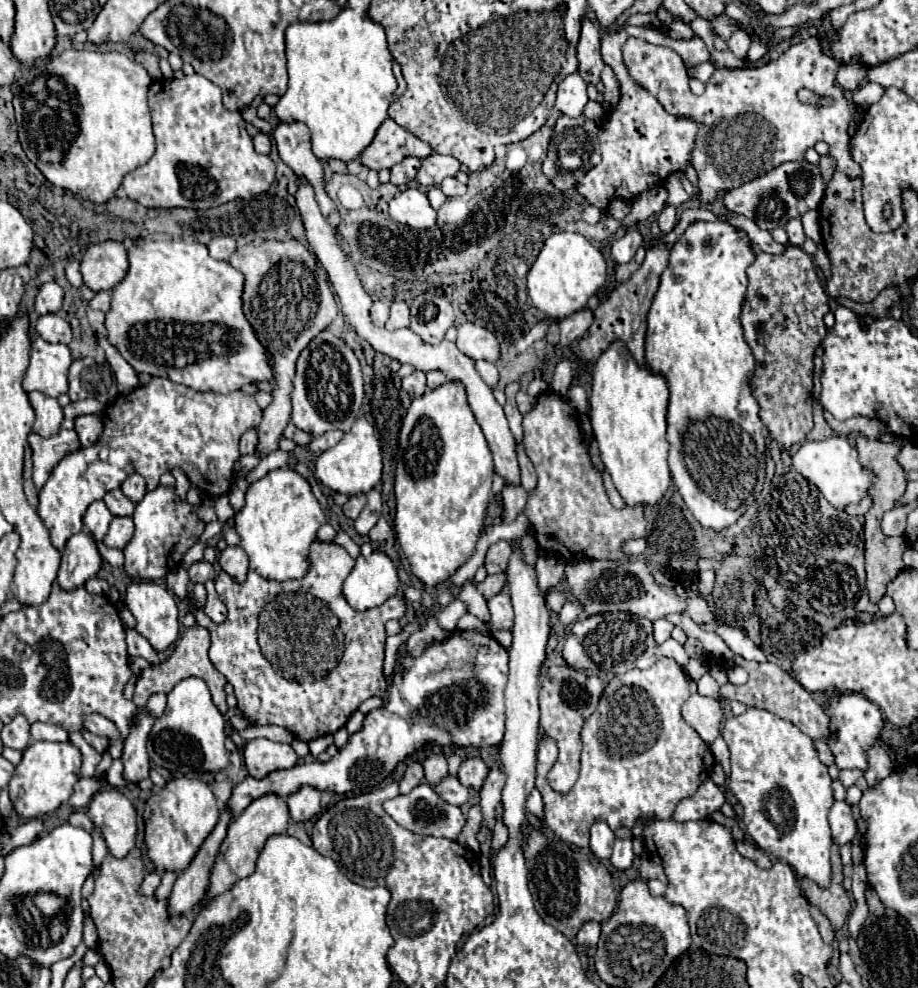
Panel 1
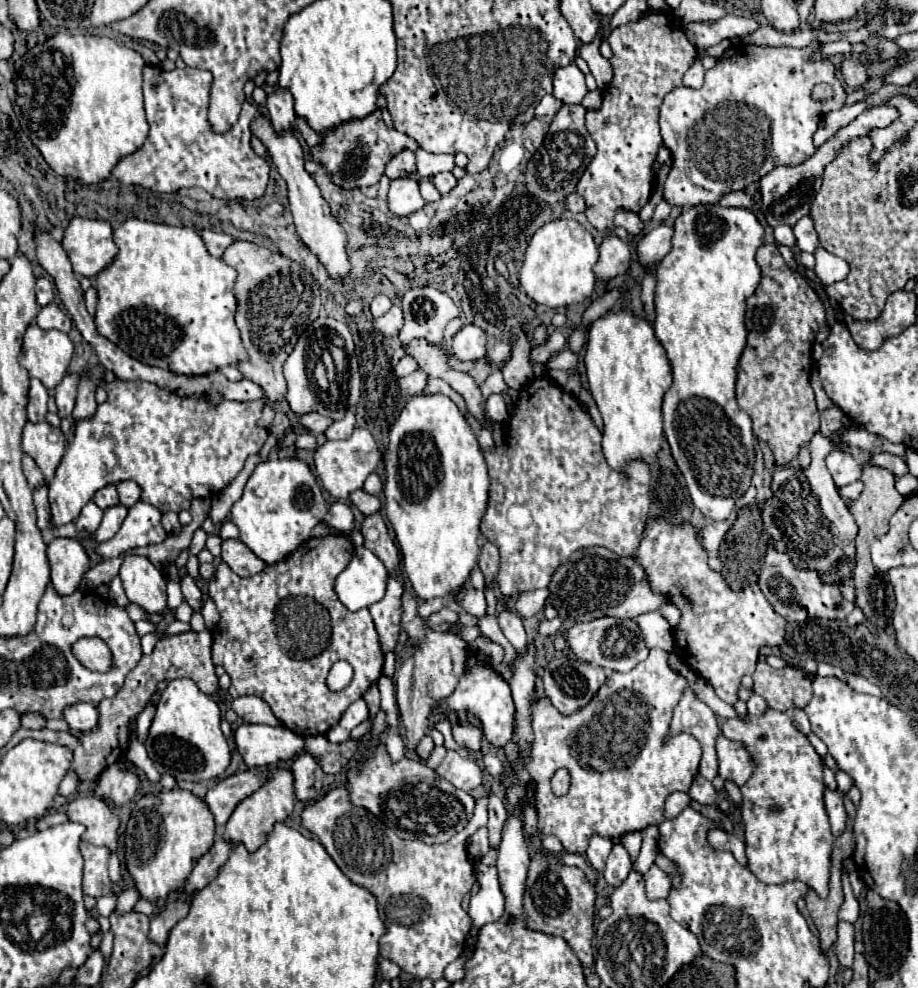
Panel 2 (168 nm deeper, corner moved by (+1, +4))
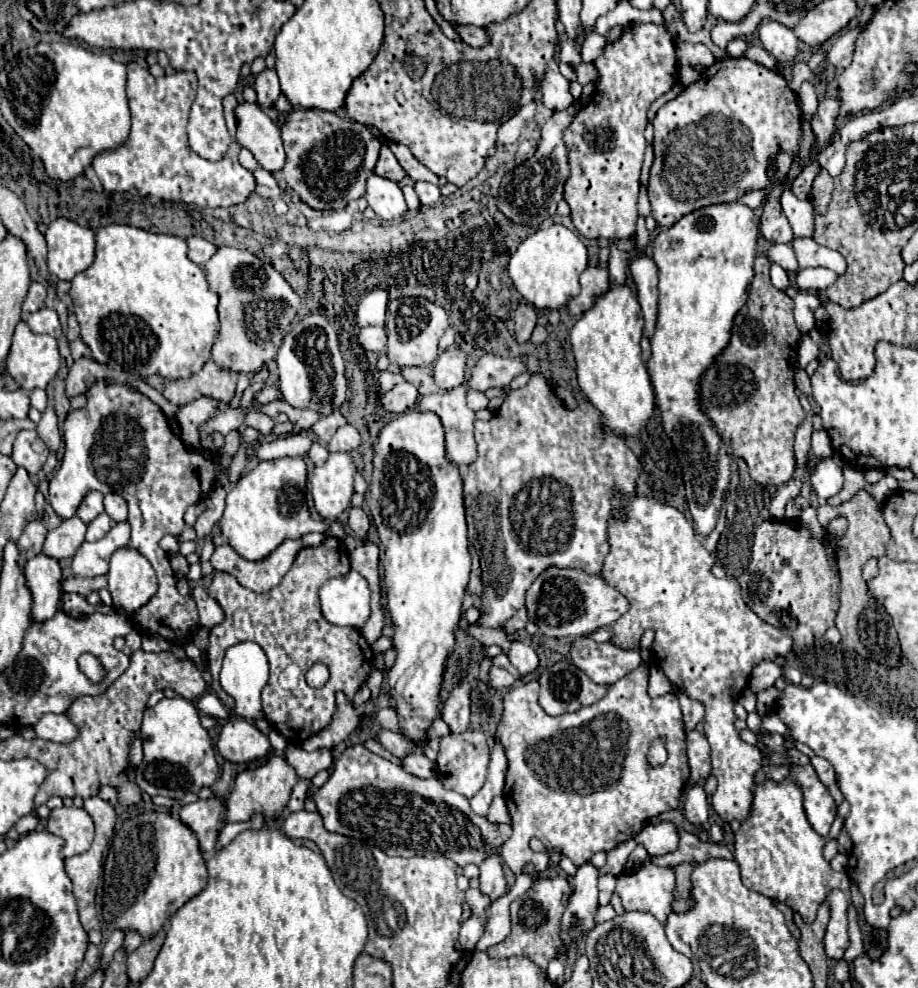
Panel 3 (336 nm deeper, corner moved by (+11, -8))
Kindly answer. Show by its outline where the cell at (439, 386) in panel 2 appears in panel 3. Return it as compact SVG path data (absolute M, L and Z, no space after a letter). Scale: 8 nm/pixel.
M466 384L442 394L428 394L418 400L420 410L436 412L446 430L446 454L456 466L464 466L476 458L476 442L472 434L474 412L466 406Z

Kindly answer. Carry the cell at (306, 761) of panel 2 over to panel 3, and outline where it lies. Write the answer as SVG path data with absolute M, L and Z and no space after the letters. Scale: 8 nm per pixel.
M286 746L286 760L296 770L300 780L312 780L320 770L330 768L332 764L332 750L316 750L306 752L300 746Z

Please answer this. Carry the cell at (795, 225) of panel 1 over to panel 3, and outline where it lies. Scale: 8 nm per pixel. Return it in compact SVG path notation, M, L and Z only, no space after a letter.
M794 238L792 248L794 248L798 264L802 268L824 266L824 268L834 270L836 274L844 274L844 270L846 270L846 262L844 262L842 254L816 244L812 238Z

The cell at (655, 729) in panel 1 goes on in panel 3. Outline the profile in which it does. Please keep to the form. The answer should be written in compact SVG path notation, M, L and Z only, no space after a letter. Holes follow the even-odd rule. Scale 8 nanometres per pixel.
M642 662L636 670L608 686L602 700L592 706L584 706L572 714L548 716L538 704L538 682L530 680L516 686L504 696L504 712L498 724L496 736L506 750L508 772L504 798L512 816L512 836L502 846L502 860L508 868L518 874L512 888L492 902L488 910L488 922L476 950L488 950L500 944L510 934L510 902L524 894L528 886L536 880L538 872L548 868L548 860L536 860L536 852L530 850L530 838L540 838L548 850L558 850L566 854L574 866L588 862L596 852L612 850L618 844L634 838L654 816L674 810L678 806L678 796L688 780L688 758L684 746L684 722L678 706L676 694L664 694L652 698L648 694L648 666ZM662 736L668 748L668 760L664 766L650 768L646 764L646 752L654 738ZM532 862L536 866L534 874L524 874L524 864Z

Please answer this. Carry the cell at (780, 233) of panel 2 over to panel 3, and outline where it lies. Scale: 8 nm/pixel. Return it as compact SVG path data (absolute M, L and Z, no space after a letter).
M772 244L768 250L768 258L770 258L770 262L780 264L786 272L798 272L800 270L796 256L794 256L794 250L792 250L792 244Z

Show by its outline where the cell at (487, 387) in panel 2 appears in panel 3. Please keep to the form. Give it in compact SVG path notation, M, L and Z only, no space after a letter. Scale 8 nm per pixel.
M472 390L468 392L468 406L476 412L480 408L486 408L488 406L488 398L484 396L484 392L478 392L478 390Z

